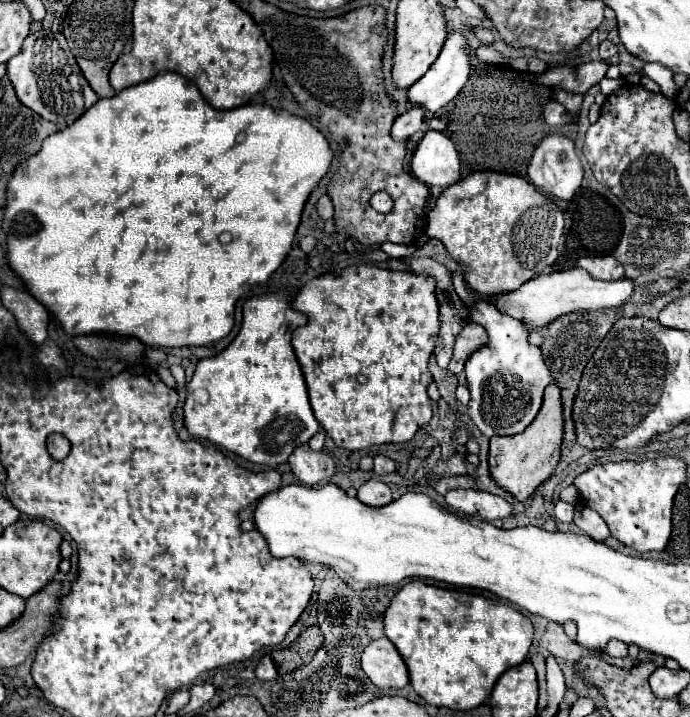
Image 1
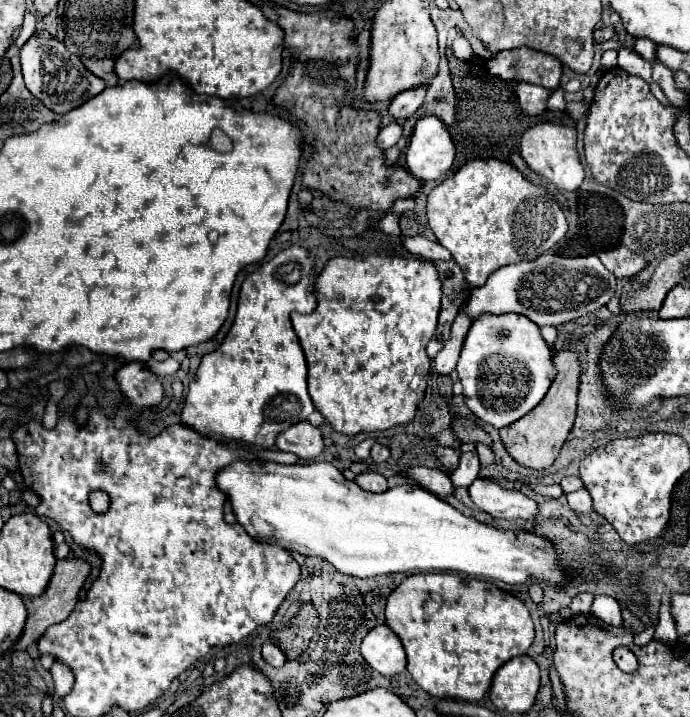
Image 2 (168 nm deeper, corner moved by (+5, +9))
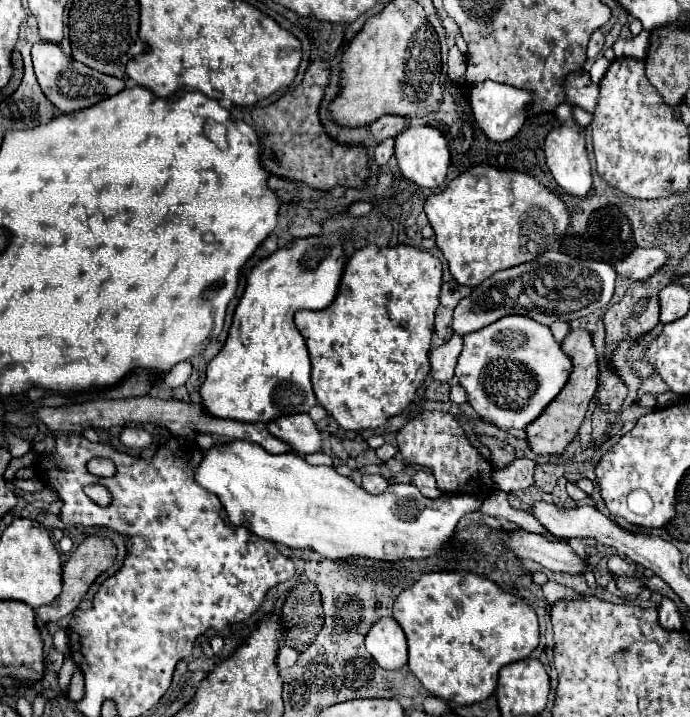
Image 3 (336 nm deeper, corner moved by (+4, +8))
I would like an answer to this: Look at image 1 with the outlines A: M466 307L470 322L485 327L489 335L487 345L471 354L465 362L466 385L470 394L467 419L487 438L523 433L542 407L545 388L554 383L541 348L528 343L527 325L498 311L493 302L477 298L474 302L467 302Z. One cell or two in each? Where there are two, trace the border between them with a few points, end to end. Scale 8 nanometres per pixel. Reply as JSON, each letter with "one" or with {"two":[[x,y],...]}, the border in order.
{"A":"one"}

